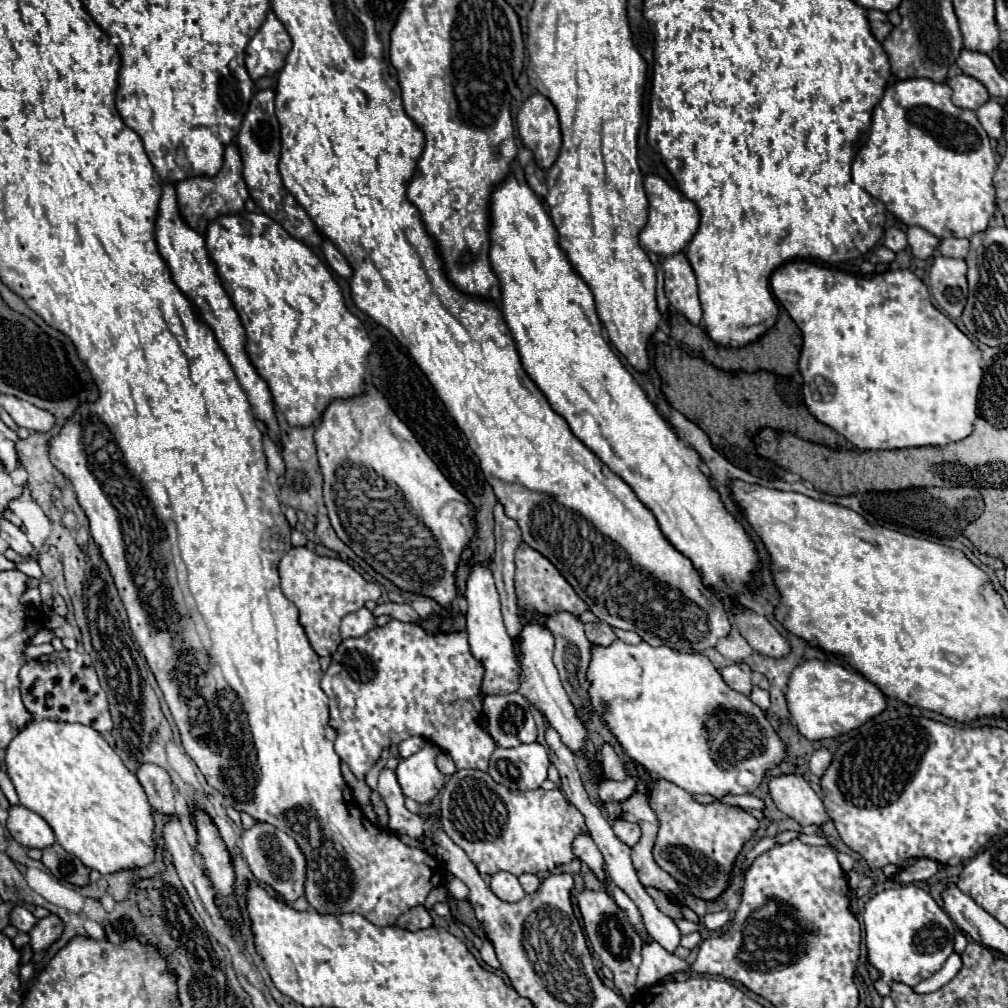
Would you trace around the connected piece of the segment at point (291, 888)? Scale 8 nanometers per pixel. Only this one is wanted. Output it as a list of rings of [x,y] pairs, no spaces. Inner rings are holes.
[[[256,823],[252,829],[242,835],[242,857],[248,861],[254,877],[266,885],[270,885],[286,903],[294,903],[304,893],[304,877],[306,877],[306,859],[298,845],[290,835],[278,831],[268,823]]]

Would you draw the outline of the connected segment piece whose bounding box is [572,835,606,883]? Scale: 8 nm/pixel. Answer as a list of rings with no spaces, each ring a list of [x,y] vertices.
[[[580,835],[580,837],[574,841],[572,849],[574,849],[574,855],[576,855],[582,863],[588,865],[588,869],[596,875],[596,879],[604,883],[604,881],[606,881],[604,857],[602,857],[602,853],[598,851],[596,843],[594,843],[588,835]]]

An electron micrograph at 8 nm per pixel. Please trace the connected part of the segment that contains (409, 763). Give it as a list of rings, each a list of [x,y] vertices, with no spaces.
[[[426,743],[418,753],[400,759],[394,773],[406,797],[418,803],[430,803],[444,787],[444,775],[436,767],[438,753],[440,749],[436,743]]]

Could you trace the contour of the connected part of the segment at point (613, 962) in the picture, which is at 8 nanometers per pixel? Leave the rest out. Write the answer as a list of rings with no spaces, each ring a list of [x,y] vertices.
[[[584,889],[576,897],[578,897],[578,907],[580,907],[580,913],[582,913],[584,929],[588,933],[592,949],[600,955],[600,961],[606,967],[612,969],[614,985],[616,985],[618,993],[626,1001],[632,1001],[634,995],[638,993],[638,989],[636,989],[636,973],[638,973],[638,965],[642,961],[642,957],[640,957],[640,949],[642,949],[640,935],[634,931],[634,927],[628,921],[626,913],[616,905],[616,901],[606,891],[602,891],[602,889],[600,891]]]

